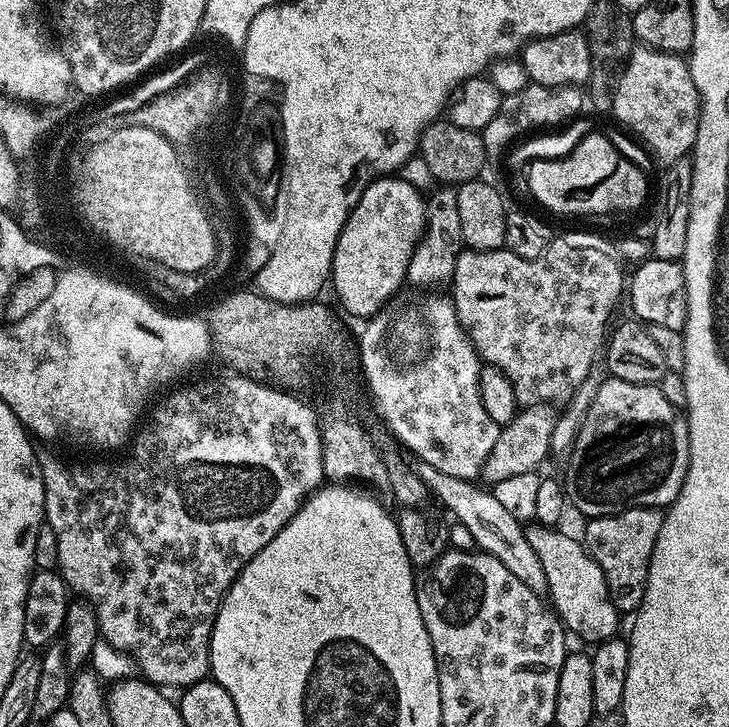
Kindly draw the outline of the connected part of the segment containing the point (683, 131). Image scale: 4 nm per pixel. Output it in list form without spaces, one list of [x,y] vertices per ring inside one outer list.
[[[636,46],[632,56],[616,84],[616,93],[612,103],[611,115],[617,116],[636,136],[648,143],[648,148],[667,166],[674,166],[685,159],[696,145],[698,122],[700,121],[700,95],[694,86],[694,78],[689,61],[683,55],[674,52],[660,52],[657,48]]]

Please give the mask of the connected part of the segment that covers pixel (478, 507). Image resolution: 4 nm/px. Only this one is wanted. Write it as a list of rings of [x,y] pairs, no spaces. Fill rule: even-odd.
[[[413,459],[411,465],[418,478],[426,482],[429,493],[435,499],[437,496],[456,515],[455,523],[466,526],[473,535],[479,551],[488,552],[494,558],[498,558],[498,562],[502,562],[502,566],[506,566],[506,570],[510,570],[510,574],[514,574],[514,578],[518,578],[518,582],[522,582],[531,592],[547,593],[546,570],[542,570],[542,562],[538,562],[538,554],[534,554],[534,546],[530,546],[526,538],[525,525],[516,520],[514,514],[509,514],[498,503],[498,498],[492,496],[491,491],[484,489],[483,492],[478,486],[479,483],[470,480],[450,478],[450,474],[442,474],[442,470],[434,470],[430,462]]]

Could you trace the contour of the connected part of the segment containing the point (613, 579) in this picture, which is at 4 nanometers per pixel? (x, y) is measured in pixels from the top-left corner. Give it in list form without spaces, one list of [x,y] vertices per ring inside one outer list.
[[[631,508],[613,516],[593,516],[587,521],[582,535],[585,552],[598,562],[610,590],[610,598],[622,614],[635,613],[640,607],[650,562],[654,554],[654,542],[658,542],[658,530],[662,530],[664,512],[659,508]]]

